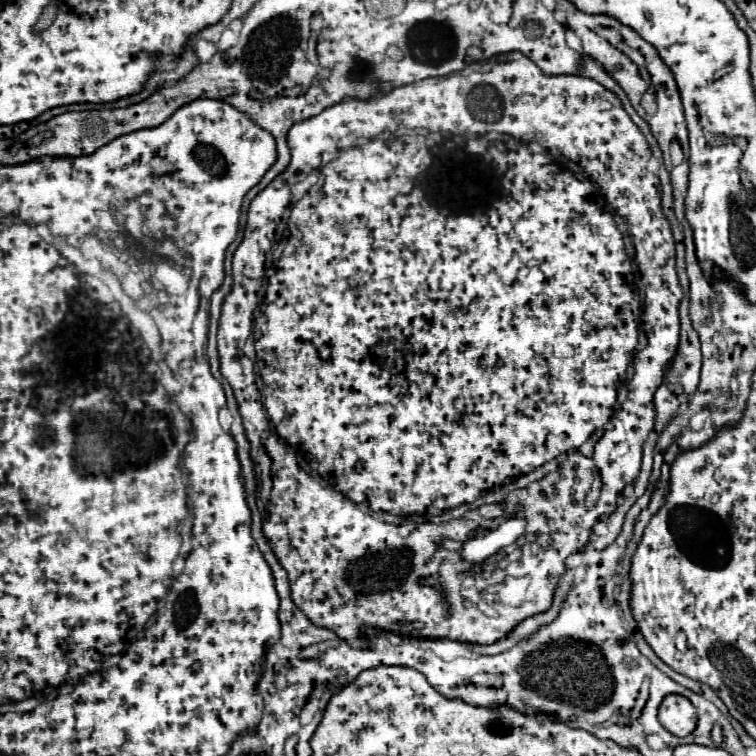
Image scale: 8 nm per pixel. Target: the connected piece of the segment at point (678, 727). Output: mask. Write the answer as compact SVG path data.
M669 694L659 706L659 722L675 736L687 736L697 726L695 706L679 694Z

